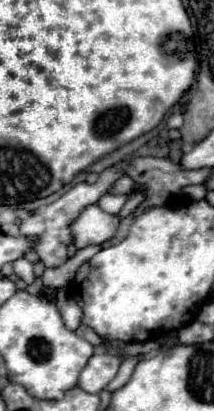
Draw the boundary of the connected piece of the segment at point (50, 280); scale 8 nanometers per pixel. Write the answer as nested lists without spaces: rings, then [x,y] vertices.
[[[87,246],[83,250],[77,250],[77,254],[73,258],[69,258],[63,266],[59,266],[59,268],[45,268],[45,272],[41,276],[43,286],[45,288],[61,288],[61,286],[67,286],[75,278],[79,266],[83,262],[87,262],[99,250],[101,250],[101,246]]]

